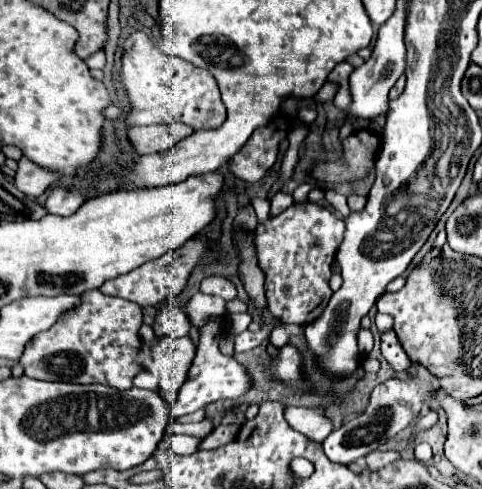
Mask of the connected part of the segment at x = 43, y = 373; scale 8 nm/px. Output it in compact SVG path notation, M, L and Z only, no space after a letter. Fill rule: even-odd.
M86 291L76 309L64 313L48 331L30 339L20 357L24 373L42 381L64 383L100 383L126 391L132 379L146 369L148 357L144 343L138 339L142 325L142 309L126 299L100 295L100 291Z

